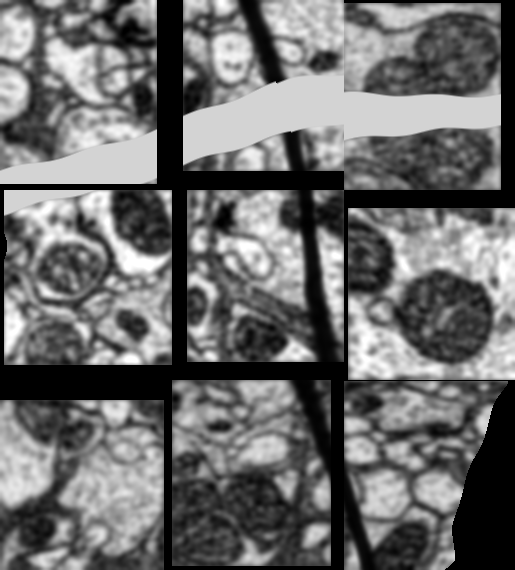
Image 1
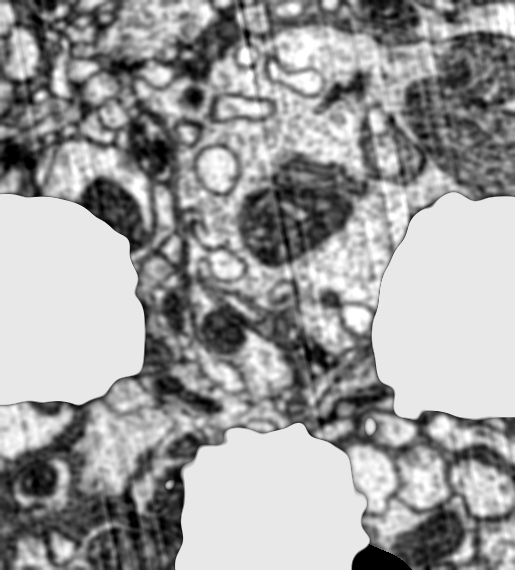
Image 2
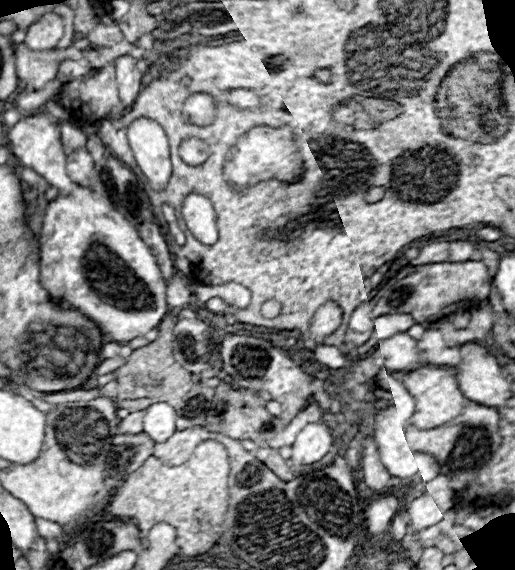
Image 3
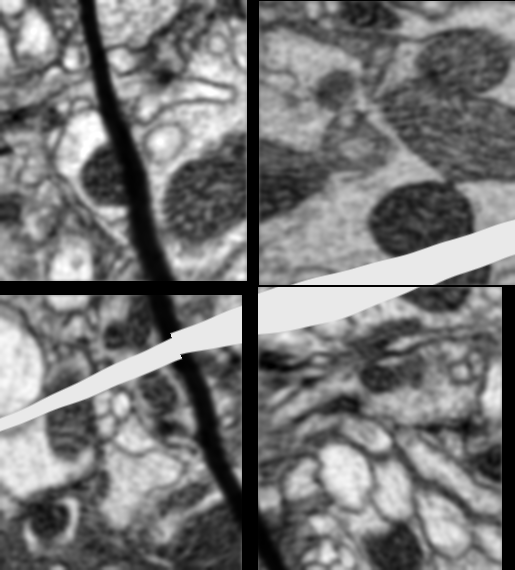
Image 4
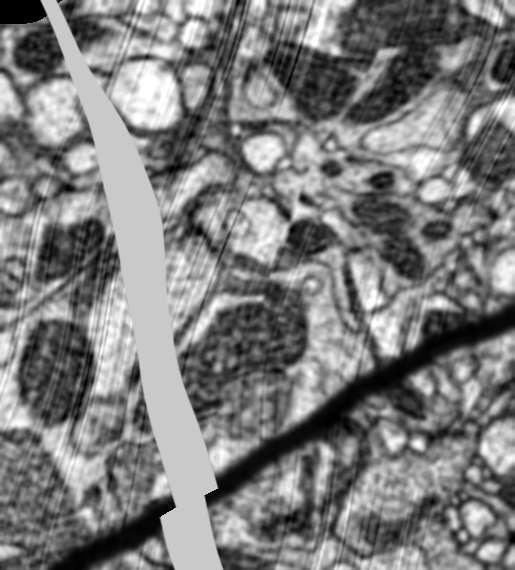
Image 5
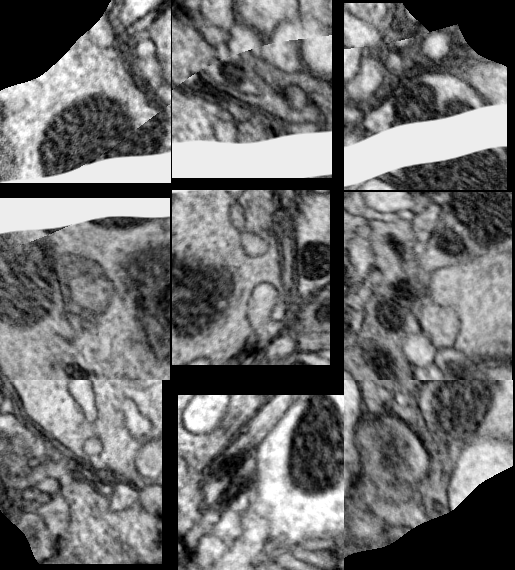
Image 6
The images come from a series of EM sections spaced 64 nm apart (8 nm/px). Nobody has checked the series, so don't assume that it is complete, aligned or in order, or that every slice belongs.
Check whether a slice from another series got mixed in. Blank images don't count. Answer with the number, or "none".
none

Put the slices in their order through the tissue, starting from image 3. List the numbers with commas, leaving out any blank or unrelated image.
3, 1, 6, 2, 4, 5

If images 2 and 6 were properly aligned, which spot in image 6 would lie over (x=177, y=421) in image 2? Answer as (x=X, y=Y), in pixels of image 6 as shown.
(x=435, y=267)

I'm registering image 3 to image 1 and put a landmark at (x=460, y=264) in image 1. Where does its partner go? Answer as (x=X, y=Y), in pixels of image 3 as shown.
(x=419, y=133)

